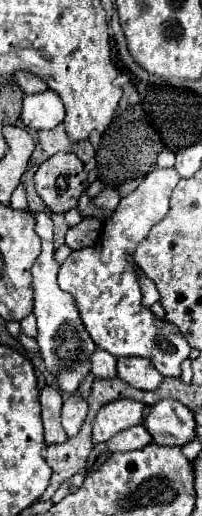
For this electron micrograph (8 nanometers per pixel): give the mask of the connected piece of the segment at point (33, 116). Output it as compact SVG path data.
M52 90L24 96L20 120L32 130L52 130L64 120L64 104Z

